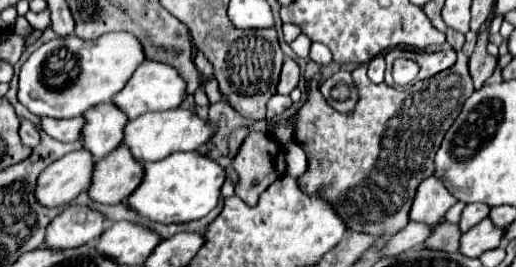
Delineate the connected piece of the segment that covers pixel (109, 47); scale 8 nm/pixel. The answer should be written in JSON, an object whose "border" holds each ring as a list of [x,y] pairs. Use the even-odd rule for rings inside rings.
{"border":[[[106,33],[96,41],[82,41],[76,35],[56,37],[36,49],[20,69],[18,99],[34,115],[40,117],[80,117],[98,103],[112,101],[118,91],[128,83],[136,67],[146,61],[144,47],[130,33]],[[42,65],[42,67],[26,67]],[[74,65],[74,67],[50,67]]]}

